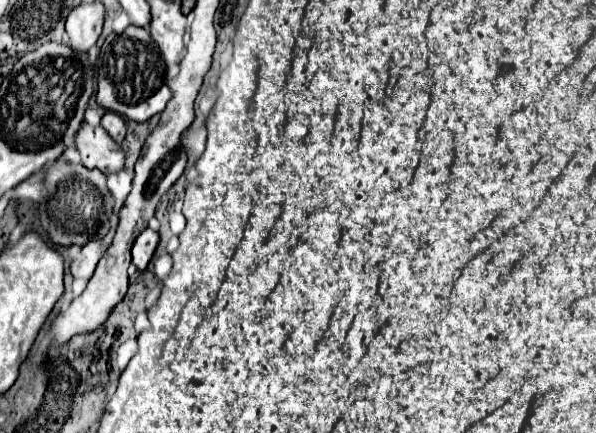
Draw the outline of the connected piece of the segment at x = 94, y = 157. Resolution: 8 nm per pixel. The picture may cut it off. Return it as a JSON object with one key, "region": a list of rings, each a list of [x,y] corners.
{"region":[[[81,123],[81,129],[75,135],[75,145],[81,153],[81,163],[87,169],[99,169],[105,175],[123,169],[123,151],[115,141],[111,141],[109,133],[103,127]]]}

